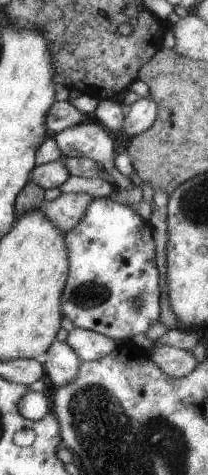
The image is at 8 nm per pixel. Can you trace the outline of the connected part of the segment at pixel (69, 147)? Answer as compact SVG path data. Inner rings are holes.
M91 118L88 122L58 131L53 140L61 155L72 158L88 158L88 160L100 164L103 171L112 178L119 189L129 190L131 188L130 179L122 176L112 164L115 154L114 142L106 134L106 130L103 130L94 119Z

